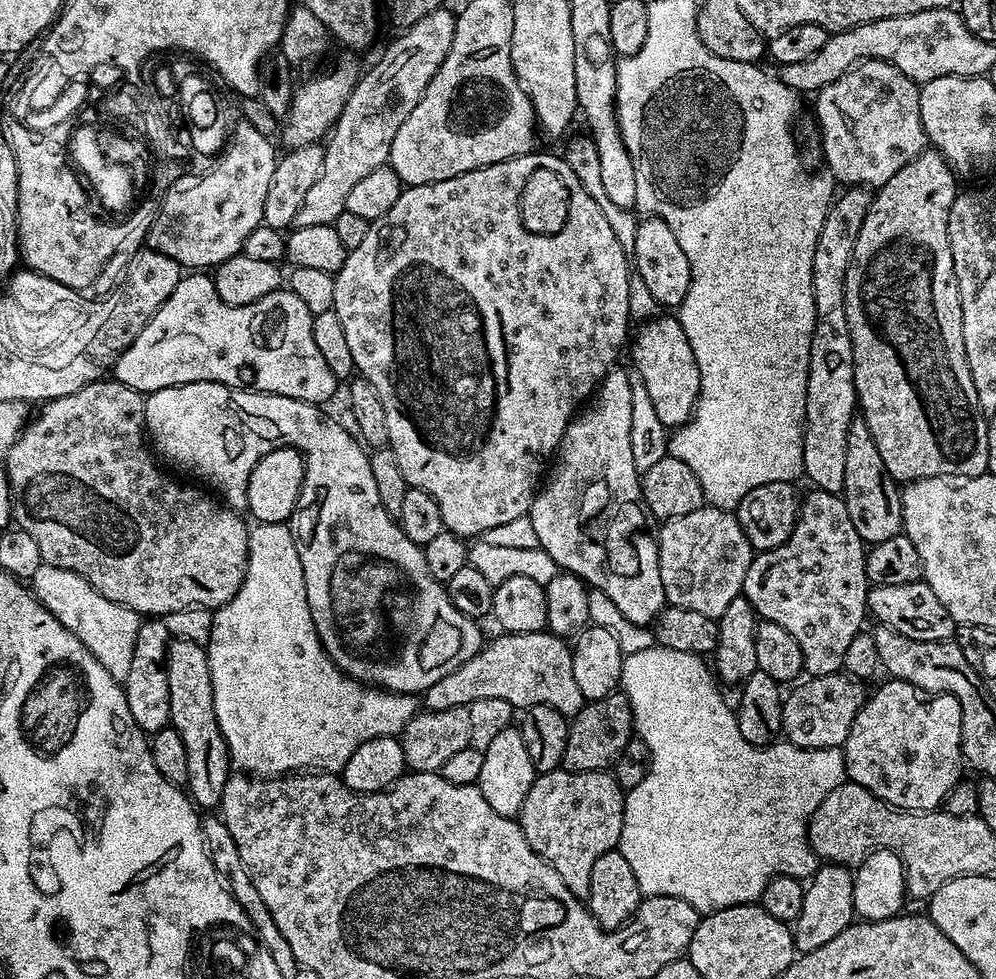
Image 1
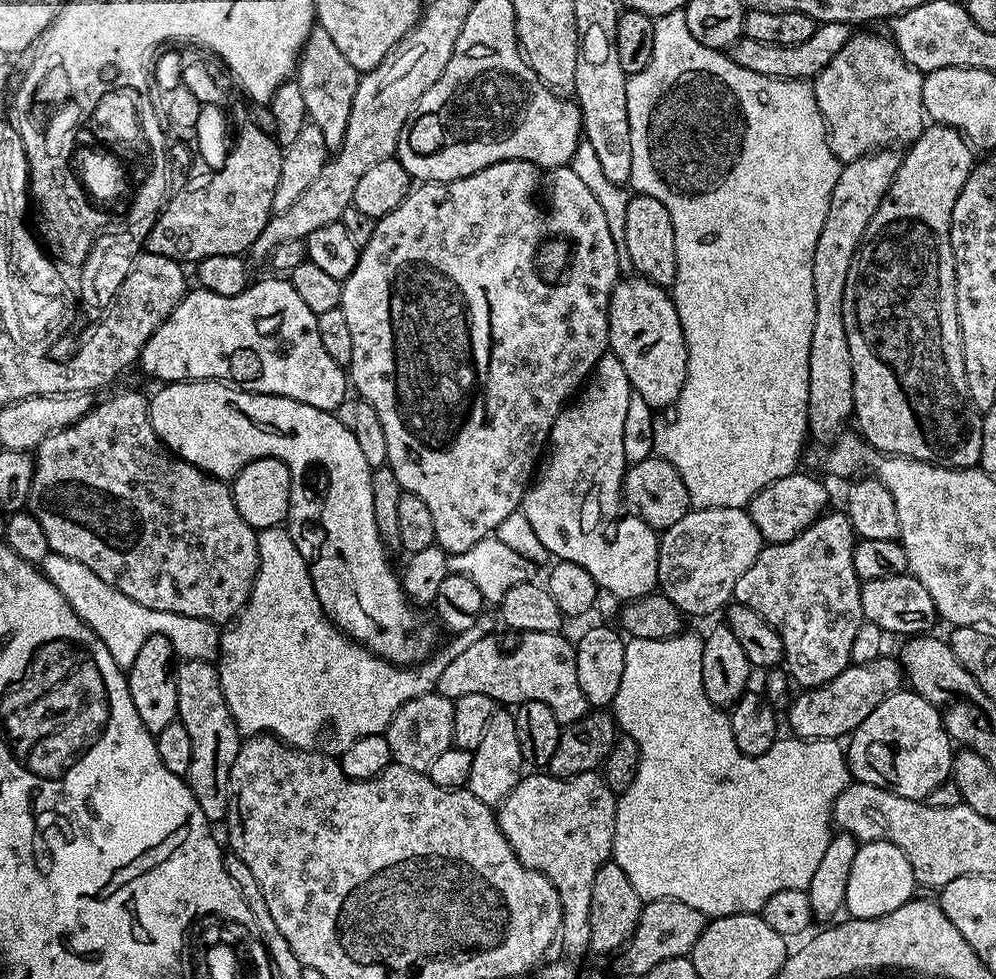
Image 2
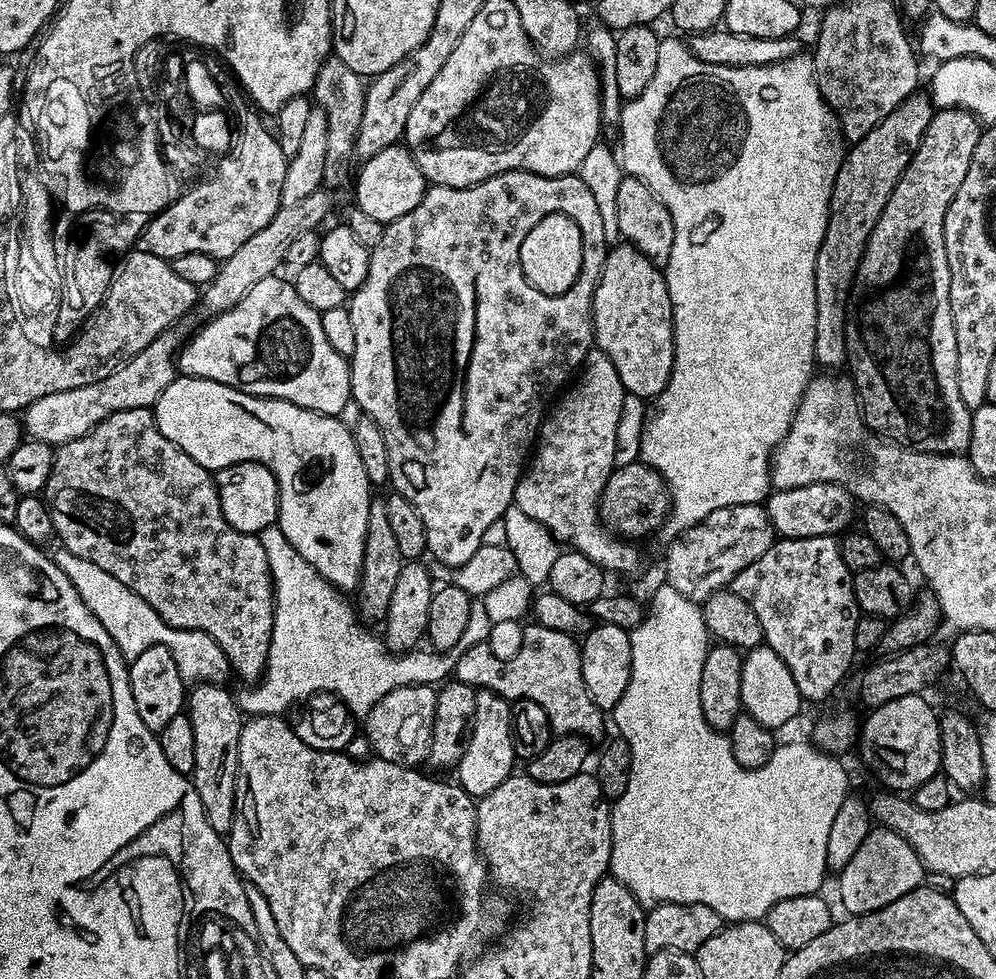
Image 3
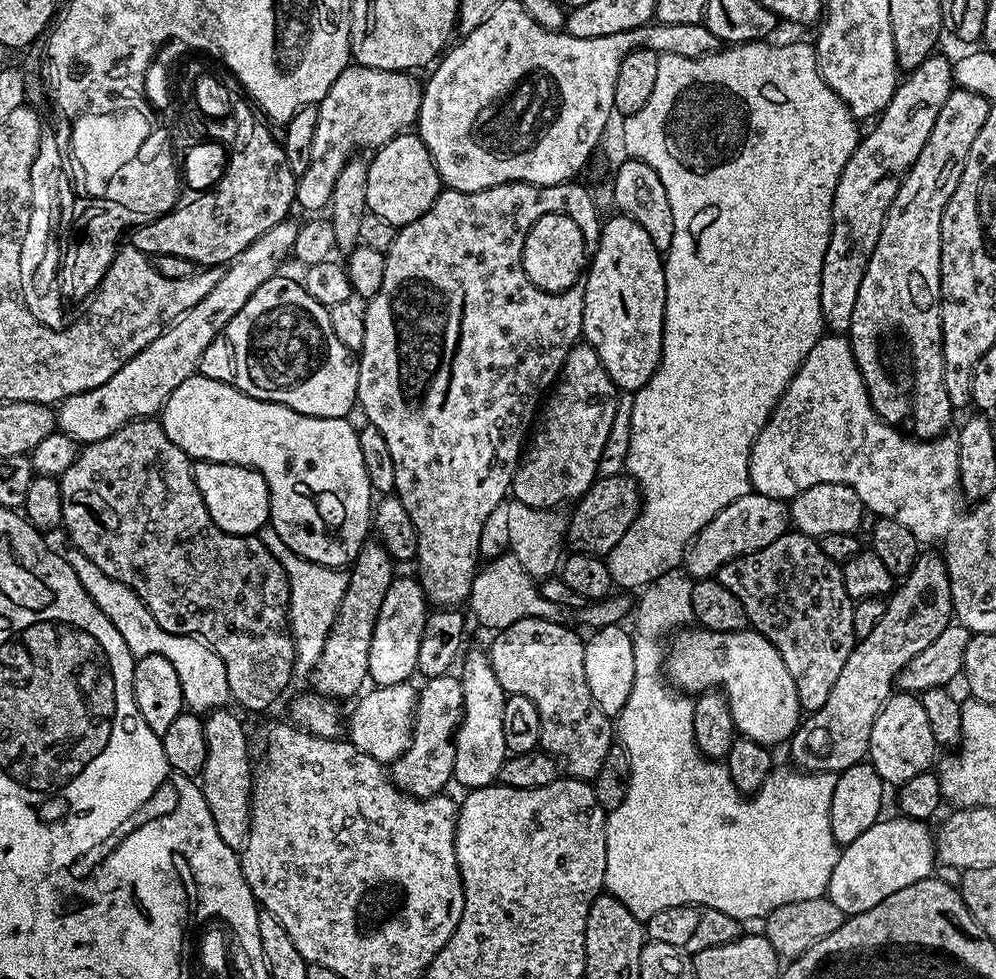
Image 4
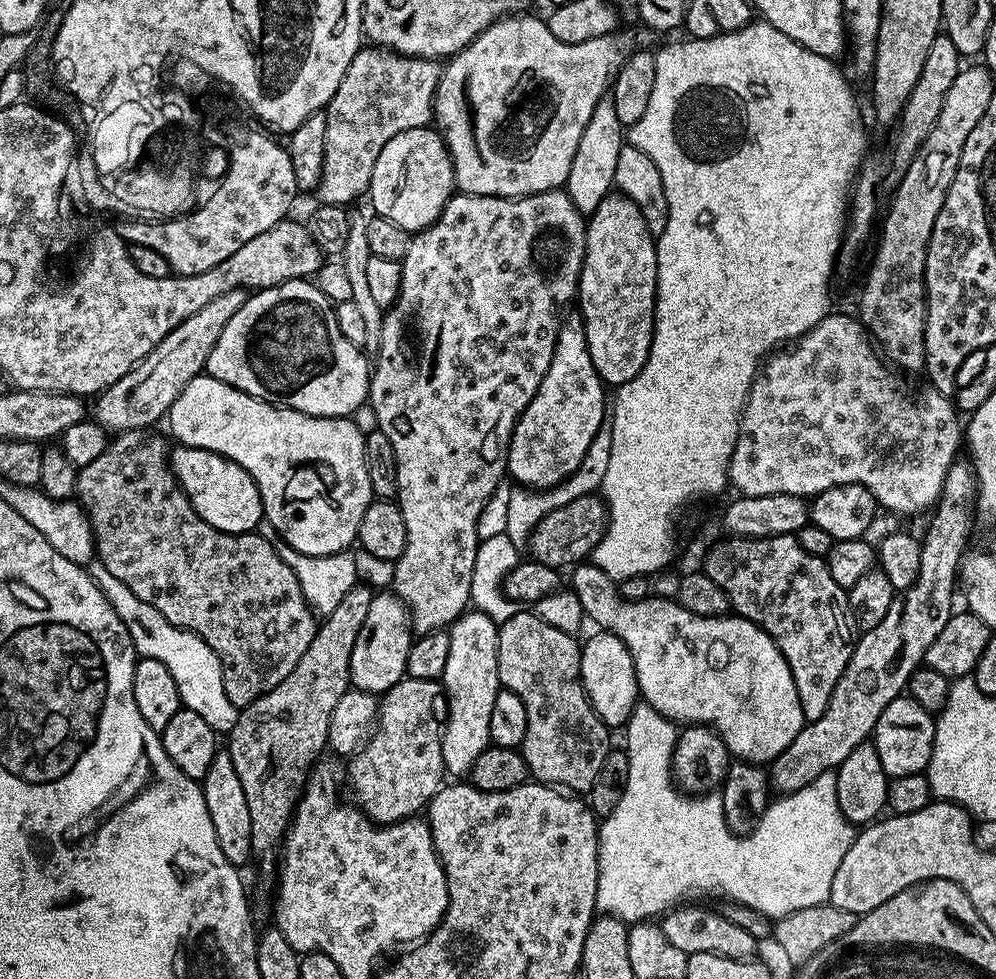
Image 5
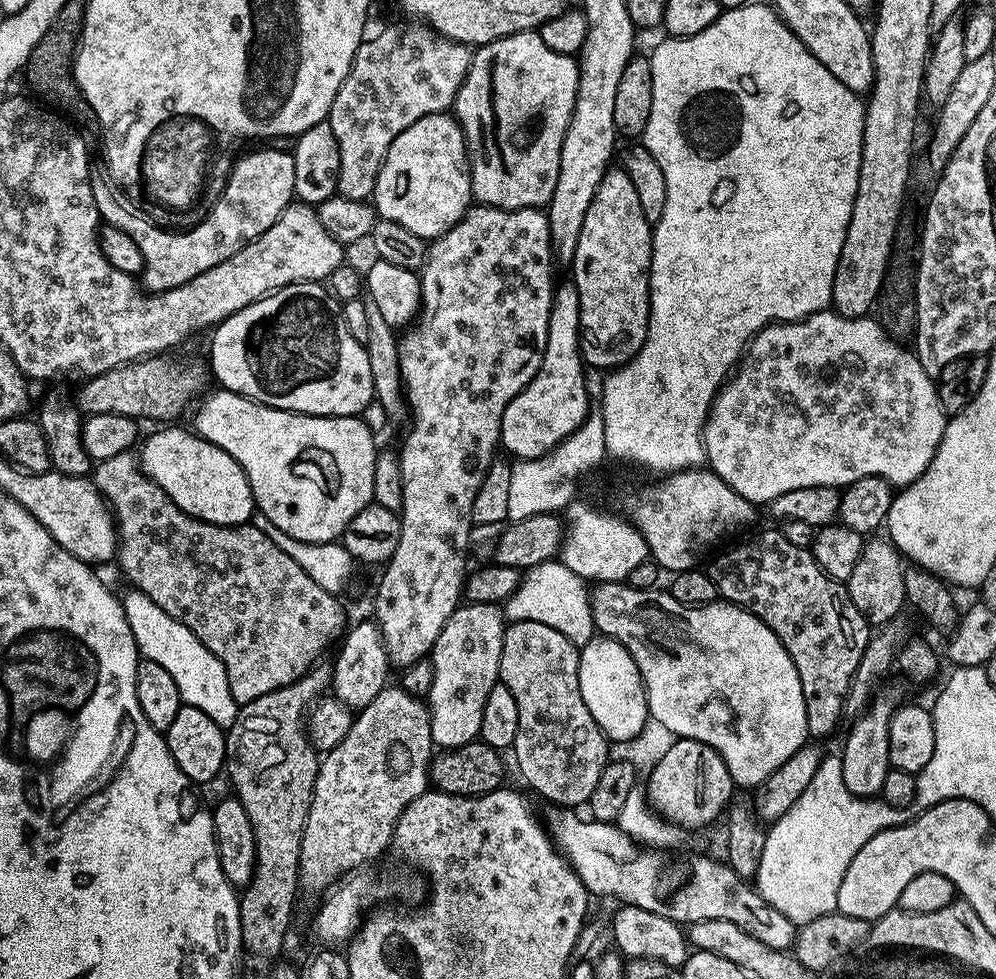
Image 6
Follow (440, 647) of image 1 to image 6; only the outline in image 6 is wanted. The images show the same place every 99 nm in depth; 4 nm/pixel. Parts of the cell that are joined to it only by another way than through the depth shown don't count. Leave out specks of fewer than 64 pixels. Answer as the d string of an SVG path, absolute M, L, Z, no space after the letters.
M216 390L213 396L207 396L199 401L195 431L240 463L248 475L259 515L270 518L270 522L274 522L278 530L286 530L290 538L315 544L339 541L354 514L373 503L378 443L360 416L302 416L298 412L259 404L257 400L227 390Z

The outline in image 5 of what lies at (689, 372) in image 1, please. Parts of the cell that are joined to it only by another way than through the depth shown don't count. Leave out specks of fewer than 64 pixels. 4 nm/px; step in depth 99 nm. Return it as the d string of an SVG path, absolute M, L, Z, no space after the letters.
M610 194L587 217L579 304L594 370L605 385L630 382L650 354L656 321L656 241L630 198Z

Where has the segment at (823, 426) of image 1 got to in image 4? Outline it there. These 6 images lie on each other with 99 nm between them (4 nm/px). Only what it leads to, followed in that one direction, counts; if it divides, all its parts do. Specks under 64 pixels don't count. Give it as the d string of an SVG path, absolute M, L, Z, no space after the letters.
M940 55L928 56L896 85L894 98L890 98L888 105L871 125L873 128L861 135L860 143L856 145L854 154L850 154L838 178L838 186L834 190L832 199L830 242L826 246L826 258L822 262L822 286L818 294L824 326L829 333L847 333L850 322L854 318L854 301L858 299L858 286L862 286L862 274L866 274L870 254L874 254L874 246L878 246L878 234L882 234L886 214L898 194L904 175L914 166L918 154L922 154L922 146L926 146L926 138L930 138L930 130L934 130L934 122L938 122L938 113L942 111L946 98L950 98L952 93L953 61Z

